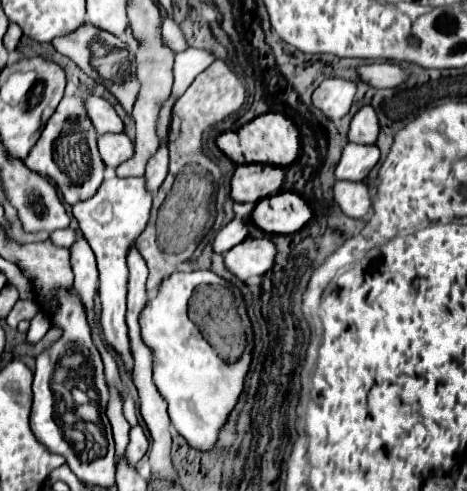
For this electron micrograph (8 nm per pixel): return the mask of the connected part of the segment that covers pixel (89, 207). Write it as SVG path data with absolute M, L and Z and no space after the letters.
M112 177L104 179L100 191L86 199L84 203L76 203L72 213L78 221L80 231L84 233L86 241L90 243L96 263L98 263L98 295L100 295L100 329L104 341L120 355L126 371L132 375L132 353L130 353L130 339L126 327L126 285L128 285L128 267L126 267L126 253L134 239L142 233L150 217L152 195L144 187L144 177Z

